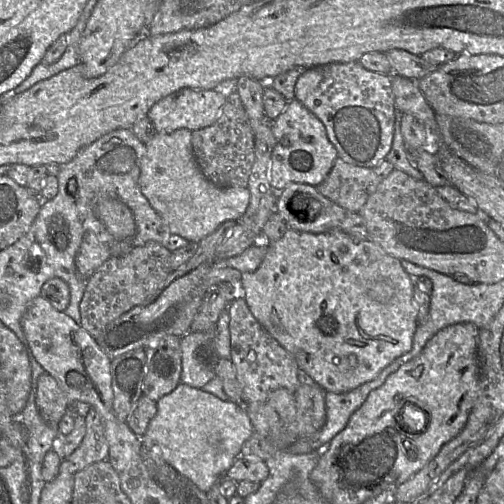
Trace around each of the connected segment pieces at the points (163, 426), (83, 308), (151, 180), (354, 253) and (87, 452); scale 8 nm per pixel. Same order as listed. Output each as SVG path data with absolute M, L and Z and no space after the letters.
M181 382L157 401L157 413L141 438L149 452L160 455L201 491L208 492L226 477L227 471L241 455L244 443L253 434L253 425L244 405L223 401L203 389Z
M156 241L136 246L121 257L111 256L87 280L79 304L80 326L95 340L115 319L145 302L172 272L172 252Z
M187 128L172 133L156 133L146 144L139 186L170 231L196 243L222 223L241 218L251 199L248 188L219 187L203 174L193 155L192 131Z
M288 229L281 239L270 241L259 268L254 272L243 273L241 279L233 284L236 293L241 293L261 326L294 357L299 369L303 369L325 391L343 393L354 390L375 379L385 367L412 349L413 336L418 325L417 309L413 301L415 279L405 271L399 258L386 253L369 239L358 241L338 230L315 234Z
M90 408L85 422L85 437L71 455L62 459L59 474L75 474L94 463L108 460L109 445L105 437L103 421L95 408Z

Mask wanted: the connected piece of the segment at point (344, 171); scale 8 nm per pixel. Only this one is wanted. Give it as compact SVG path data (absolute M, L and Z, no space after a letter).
M338 157L327 177L315 187L339 206L359 212L380 182L372 168L353 165Z

